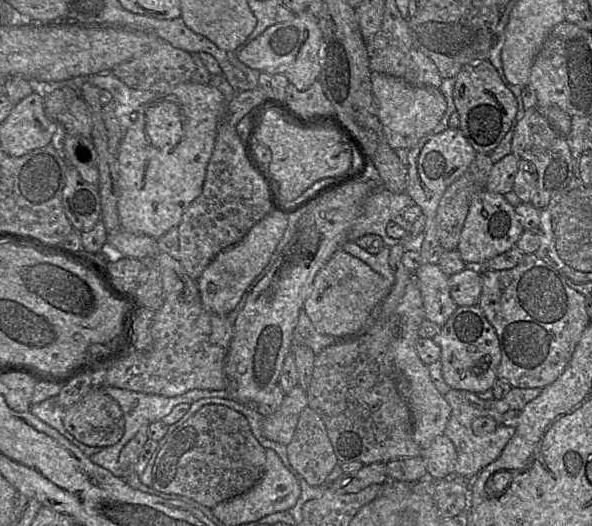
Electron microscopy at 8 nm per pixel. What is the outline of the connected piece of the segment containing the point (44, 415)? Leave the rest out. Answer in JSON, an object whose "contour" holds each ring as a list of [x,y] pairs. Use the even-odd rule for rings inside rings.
{"contour":[[[52,396],[40,403],[31,405],[29,411],[44,423],[56,429],[61,435],[78,447],[86,456],[99,452],[102,447],[92,447],[85,445],[75,439],[64,427],[64,411],[66,408],[58,405],[57,396]]]}

